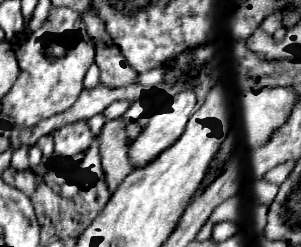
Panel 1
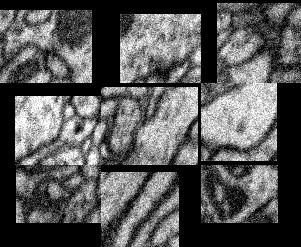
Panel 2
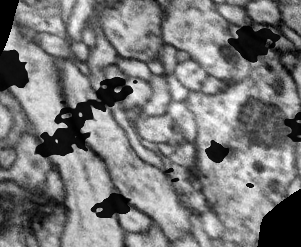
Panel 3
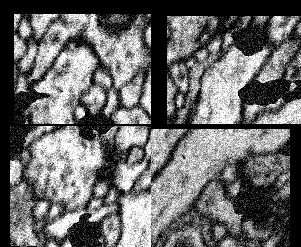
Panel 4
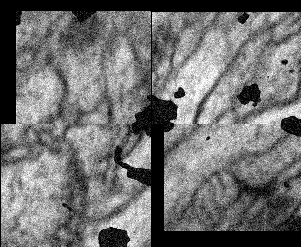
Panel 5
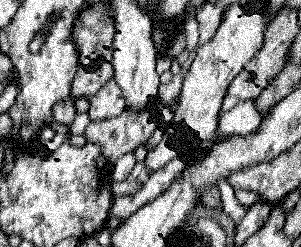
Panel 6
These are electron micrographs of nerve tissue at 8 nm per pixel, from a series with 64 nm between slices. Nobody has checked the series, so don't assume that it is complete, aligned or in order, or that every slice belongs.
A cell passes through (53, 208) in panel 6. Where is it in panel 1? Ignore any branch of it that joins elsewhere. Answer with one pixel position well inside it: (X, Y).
(71, 139)

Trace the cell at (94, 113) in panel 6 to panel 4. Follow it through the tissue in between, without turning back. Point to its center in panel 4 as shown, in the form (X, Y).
(130, 95)

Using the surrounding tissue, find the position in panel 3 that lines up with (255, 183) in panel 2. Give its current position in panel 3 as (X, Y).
(8, 232)

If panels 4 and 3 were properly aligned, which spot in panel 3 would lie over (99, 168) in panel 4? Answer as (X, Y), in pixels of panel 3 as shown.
(107, 50)

